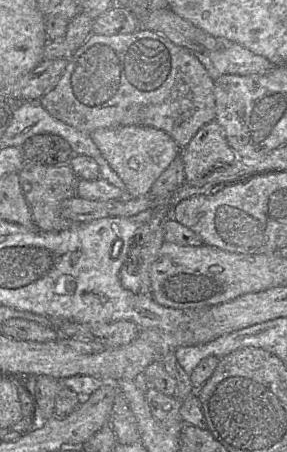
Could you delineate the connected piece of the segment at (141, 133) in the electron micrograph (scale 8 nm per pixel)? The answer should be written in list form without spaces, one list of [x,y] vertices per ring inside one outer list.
[[[120,126],[99,128],[90,133],[94,143],[111,168],[125,184],[127,197],[146,194],[154,181],[179,155],[180,147],[163,130],[154,127]]]

